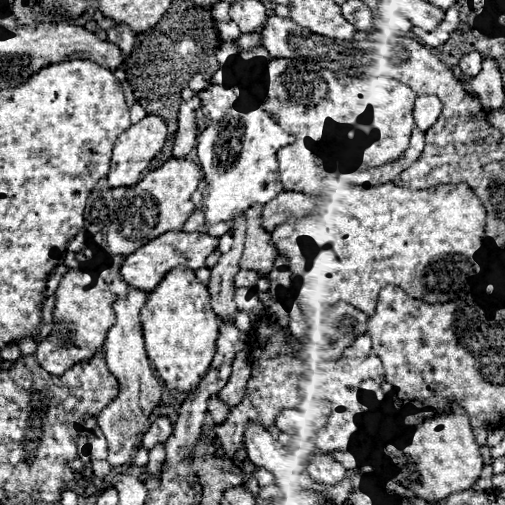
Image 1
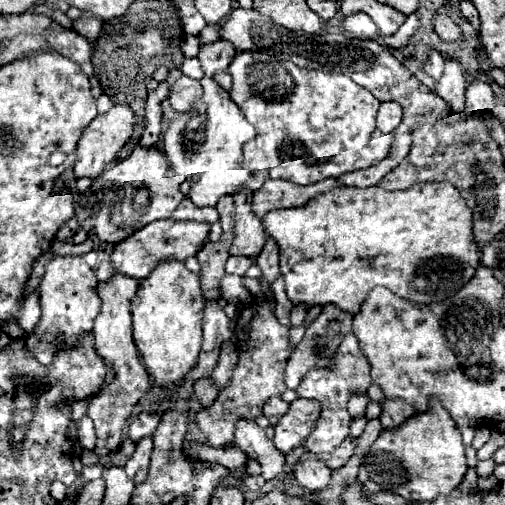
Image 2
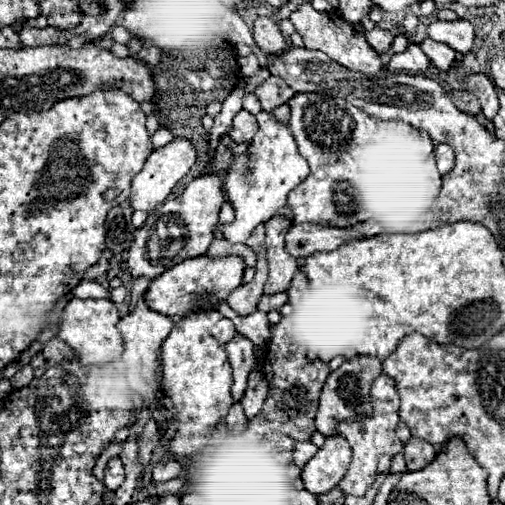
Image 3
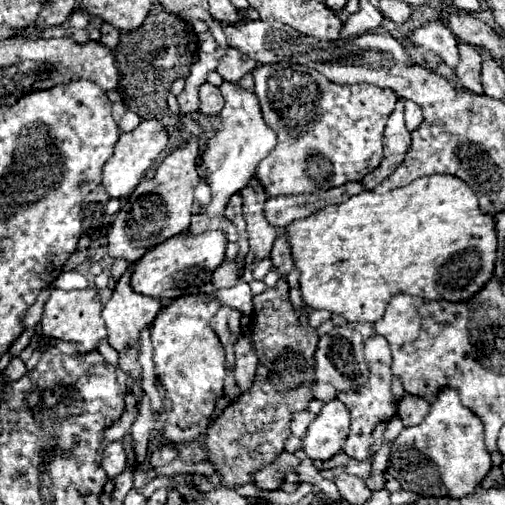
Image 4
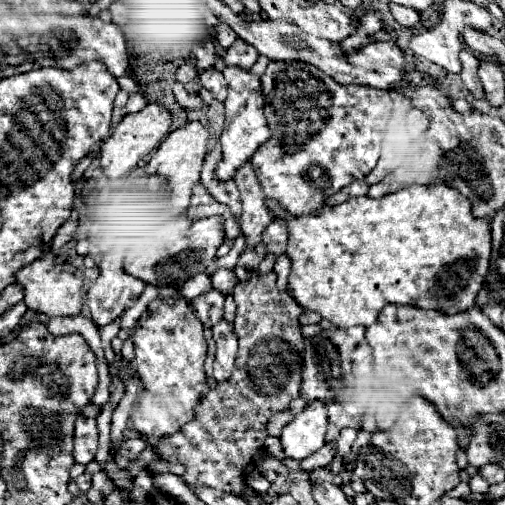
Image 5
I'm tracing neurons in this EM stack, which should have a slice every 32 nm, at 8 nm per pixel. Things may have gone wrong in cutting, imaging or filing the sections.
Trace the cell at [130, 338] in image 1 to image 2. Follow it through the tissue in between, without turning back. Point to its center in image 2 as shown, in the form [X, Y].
[114, 336]

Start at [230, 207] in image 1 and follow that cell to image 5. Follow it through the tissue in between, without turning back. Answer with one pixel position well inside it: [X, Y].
[246, 129]

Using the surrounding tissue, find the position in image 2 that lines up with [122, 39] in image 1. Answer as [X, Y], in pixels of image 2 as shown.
[88, 32]

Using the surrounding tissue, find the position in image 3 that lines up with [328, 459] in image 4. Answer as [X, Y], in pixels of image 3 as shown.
[326, 492]

